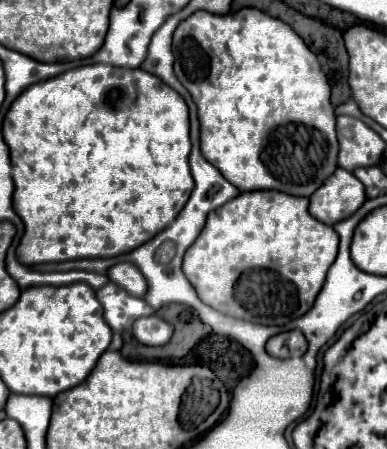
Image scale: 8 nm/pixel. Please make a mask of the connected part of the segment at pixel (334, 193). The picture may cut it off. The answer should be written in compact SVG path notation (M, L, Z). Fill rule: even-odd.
M336 168L336 172L326 180L312 196L308 210L316 220L332 226L352 212L356 212L366 200L364 184L356 180L356 176L344 168Z

